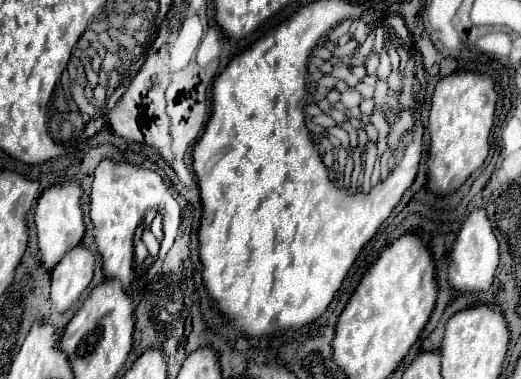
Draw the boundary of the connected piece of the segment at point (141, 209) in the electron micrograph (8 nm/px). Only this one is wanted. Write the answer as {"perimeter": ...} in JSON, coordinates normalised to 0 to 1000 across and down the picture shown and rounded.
{"perimeter":[[[194,422],[190,438],[182,443],[179,501],[175,501],[175,586],[182,596],[182,644],[198,681],[202,728],[232,739],[240,760],[248,760],[255,739],[255,617],[282,549],[298,549],[313,570],[313,617],[321,665],[340,623],[347,549],[336,533],[328,501],[317,491],[313,470],[294,449],[248,427]]]}

